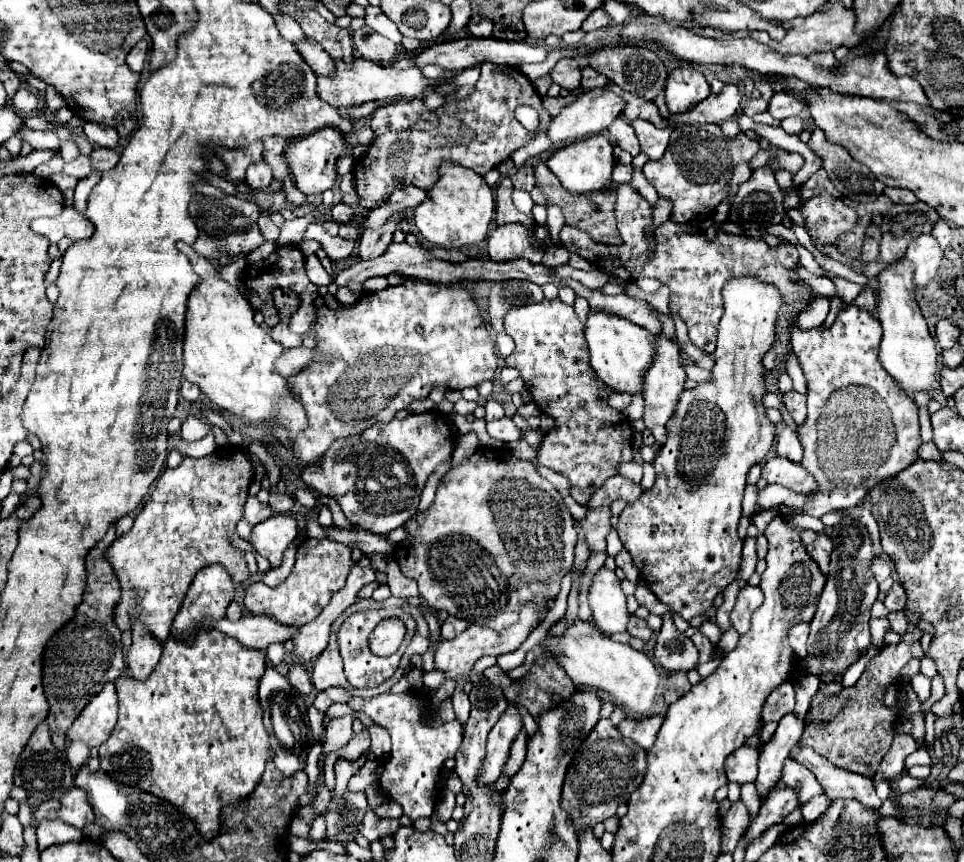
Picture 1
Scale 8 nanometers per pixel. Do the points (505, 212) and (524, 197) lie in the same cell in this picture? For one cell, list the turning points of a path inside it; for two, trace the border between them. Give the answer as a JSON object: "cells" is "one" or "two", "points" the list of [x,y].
{"cells":"two","points":[[514,189],[511,197],[516,210],[518,210],[518,212],[522,212],[522,214],[532,214]]}

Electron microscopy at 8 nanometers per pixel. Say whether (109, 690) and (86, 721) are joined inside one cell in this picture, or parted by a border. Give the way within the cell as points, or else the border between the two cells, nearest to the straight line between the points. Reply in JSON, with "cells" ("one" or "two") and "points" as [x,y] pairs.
{"cells":"one","points":[[97,705]]}

